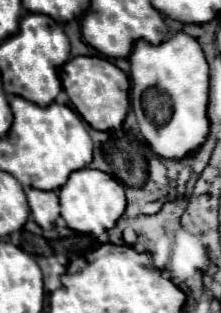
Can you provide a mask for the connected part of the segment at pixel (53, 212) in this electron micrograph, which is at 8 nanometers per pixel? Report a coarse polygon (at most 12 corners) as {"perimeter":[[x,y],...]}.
{"perimeter":[[25,188],[31,218],[51,230],[59,216],[55,192]]}

